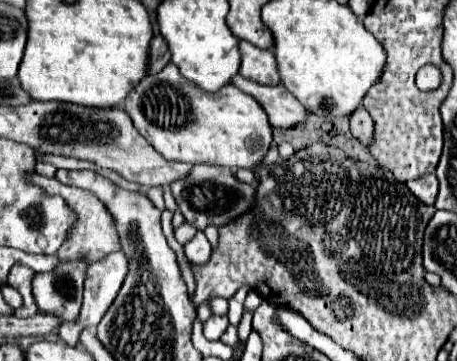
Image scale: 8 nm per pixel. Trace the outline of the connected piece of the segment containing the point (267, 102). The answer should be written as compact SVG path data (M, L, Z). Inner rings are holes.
M236 75L232 79L232 83L238 89L250 93L264 107L264 111L270 117L272 127L292 129L292 127L304 123L308 117L308 111L300 105L300 101L284 85L268 87L268 85L256 83L256 81L248 81L242 75Z

